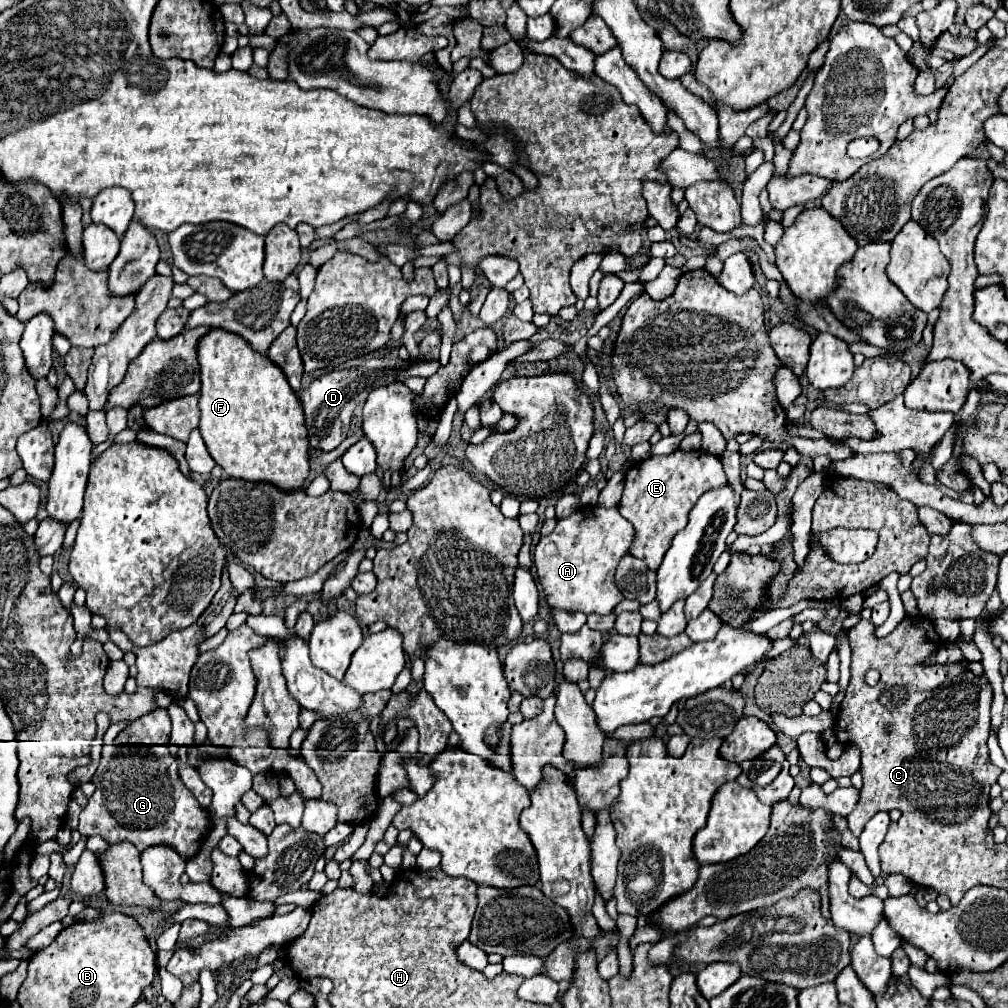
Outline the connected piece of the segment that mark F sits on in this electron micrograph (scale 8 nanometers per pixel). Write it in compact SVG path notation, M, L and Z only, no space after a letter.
M212 327L198 343L198 363L200 363L200 379L202 379L202 389L200 389L200 433L202 433L202 439L212 455L212 459L230 475L230 477L236 477L236 479L244 479L244 481L268 481L268 483L274 483L276 487L282 487L282 491L294 491L294 489L300 489L308 477L308 433L306 433L306 427L304 427L304 411L302 411L302 405L298 403L298 397L296 393L292 391L292 387L286 383L286 377L284 373L278 369L276 363L272 363L266 355L254 351L250 347L250 343L246 339L242 339L240 335L236 333L230 333L222 327Z

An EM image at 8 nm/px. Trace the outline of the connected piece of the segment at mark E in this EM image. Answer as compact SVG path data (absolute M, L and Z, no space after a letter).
M702 449L690 451L690 453L674 451L670 455L654 455L654 457L648 457L648 459L634 463L626 473L626 485L624 485L620 505L618 505L622 517L628 519L636 529L636 539L634 539L634 547L630 549L630 555L642 559L652 571L656 571L662 563L662 555L670 547L670 539L686 525L688 513L694 507L694 503L698 501L698 497L710 489L724 487L726 483L728 483L728 479L726 479L726 473L722 469L720 457L710 455L708 451L702 451Z

